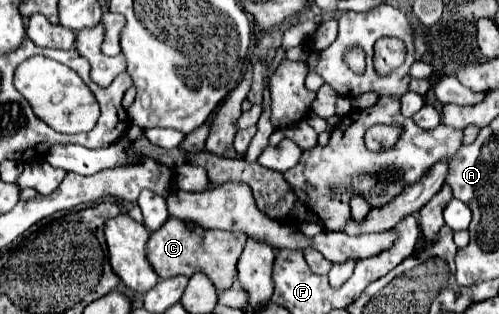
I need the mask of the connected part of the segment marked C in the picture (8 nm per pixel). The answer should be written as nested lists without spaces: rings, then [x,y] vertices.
[[[168,218],[160,230],[152,232],[148,240],[148,262],[160,278],[186,276],[190,278],[196,272],[206,274],[216,290],[226,290],[234,284],[236,262],[244,250],[246,236],[242,232],[226,232],[226,234],[208,234],[206,230],[190,230],[182,220]]]

